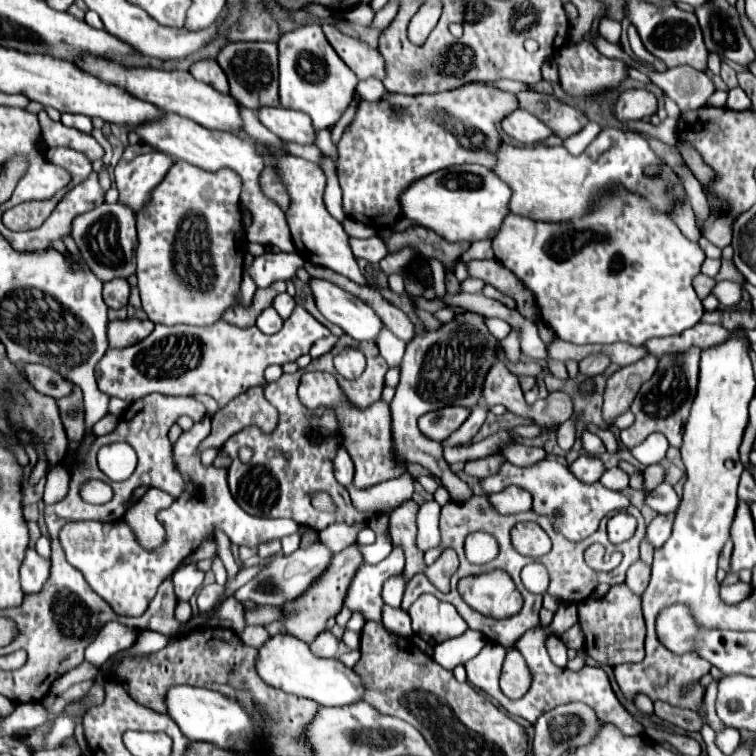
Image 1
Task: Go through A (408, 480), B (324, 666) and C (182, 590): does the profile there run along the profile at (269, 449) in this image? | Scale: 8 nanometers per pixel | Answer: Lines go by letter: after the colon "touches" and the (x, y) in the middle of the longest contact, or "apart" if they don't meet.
A: touches (354, 505)
B: apart
C: apart

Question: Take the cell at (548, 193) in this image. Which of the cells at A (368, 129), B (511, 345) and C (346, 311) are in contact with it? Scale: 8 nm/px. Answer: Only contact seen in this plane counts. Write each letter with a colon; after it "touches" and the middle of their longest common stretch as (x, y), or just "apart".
A: touches (495, 155)
B: apart
C: apart

